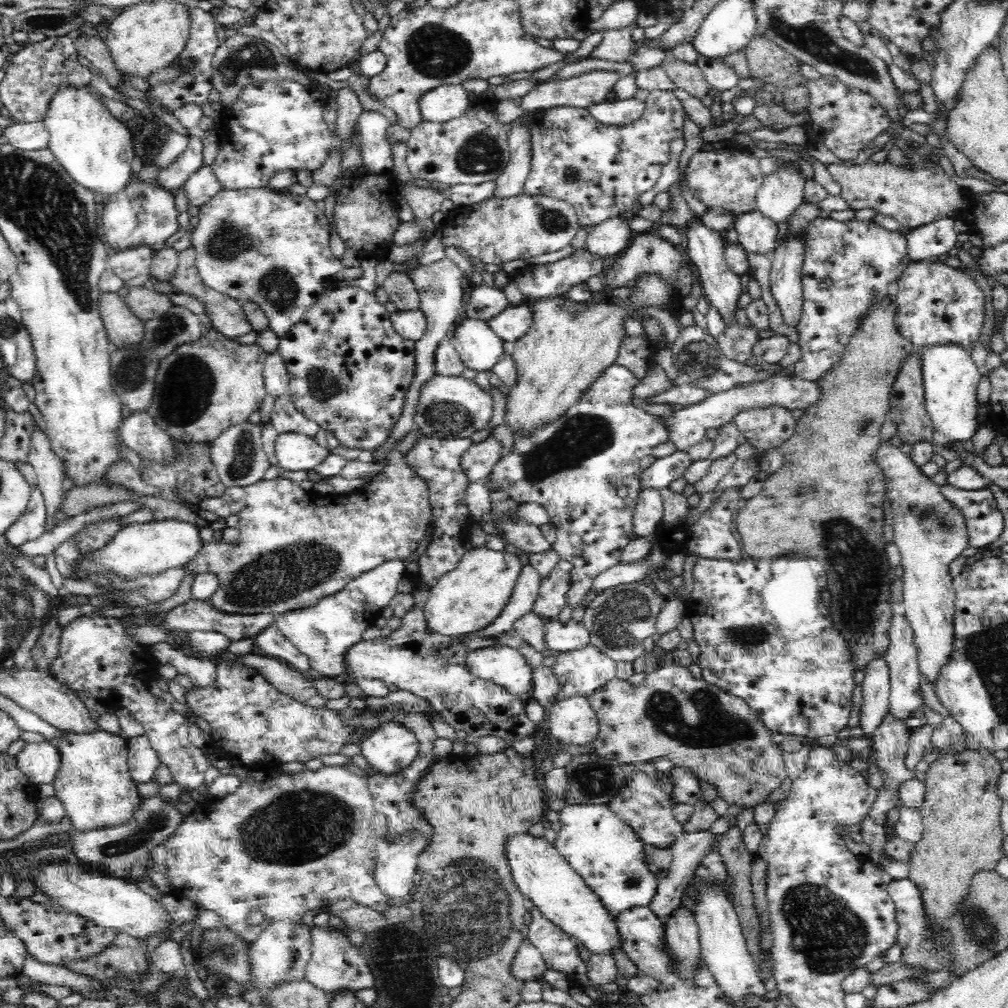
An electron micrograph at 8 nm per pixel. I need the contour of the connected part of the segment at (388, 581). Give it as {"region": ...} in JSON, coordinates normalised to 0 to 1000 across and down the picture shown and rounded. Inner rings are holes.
{"region":[[[395,556],[376,560],[369,566],[360,568],[358,571],[345,577],[345,580],[338,587],[333,587],[331,590],[319,593],[310,602],[273,611],[273,621],[278,625],[278,628],[300,649],[303,649],[307,653],[310,670],[335,674],[341,672],[340,655],[345,643],[350,639],[359,637],[359,629],[361,629],[364,623],[379,618],[379,605],[386,601],[387,595],[395,588],[395,579],[405,570],[402,562],[403,559],[401,557]]]}

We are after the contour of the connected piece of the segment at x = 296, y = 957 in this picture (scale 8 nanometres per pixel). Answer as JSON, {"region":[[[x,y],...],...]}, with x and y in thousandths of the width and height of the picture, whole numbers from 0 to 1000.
{"region":[[[272,913],[262,921],[256,931],[247,938],[249,970],[251,973],[237,984],[246,996],[252,998],[267,997],[262,994],[262,986],[272,977],[282,972],[304,971],[304,958],[309,951],[309,920],[292,913]]]}

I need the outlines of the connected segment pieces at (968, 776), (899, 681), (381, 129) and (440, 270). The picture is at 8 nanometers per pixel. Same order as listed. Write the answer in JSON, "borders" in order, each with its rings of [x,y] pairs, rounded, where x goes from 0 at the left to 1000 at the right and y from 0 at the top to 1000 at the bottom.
{"borders":[[[[976,743],[976,746],[968,746],[968,744],[948,744],[948,748],[938,748],[935,754],[923,757],[923,764],[919,765],[919,794],[917,794],[914,799],[913,805],[915,812],[917,813],[917,828],[914,835],[908,837],[902,857],[902,872],[907,875],[907,877],[913,882],[913,885],[916,889],[916,898],[919,901],[920,908],[924,910],[924,913],[928,917],[938,918],[940,911],[944,909],[950,901],[952,901],[952,895],[956,893],[956,889],[960,887],[960,883],[964,877],[964,871],[970,863],[973,862],[983,862],[987,863],[990,853],[995,849],[995,835],[997,833],[995,824],[993,823],[993,800],[995,799],[996,794],[991,791],[989,786],[989,778],[991,777],[991,770],[994,766],[992,760],[992,754],[990,754],[984,748],[980,748],[980,745]]],[[[886,609],[883,633],[881,645],[876,649],[883,664],[882,706],[885,707],[885,712],[897,715],[905,711],[905,706],[914,703],[915,698],[917,698],[917,690],[913,685],[913,666],[908,630],[898,610]]],[[[362,110],[356,116],[356,129],[359,136],[359,156],[361,166],[367,172],[388,173],[391,165],[391,152],[383,136],[387,121],[377,111]]],[[[444,256],[438,257],[426,263],[413,263],[405,265],[403,261],[390,261],[387,259],[376,258],[372,264],[373,276],[372,284],[380,283],[380,279],[387,270],[398,270],[404,272],[412,282],[416,292],[416,307],[421,311],[424,322],[421,333],[412,338],[413,365],[412,373],[409,376],[408,383],[405,384],[403,399],[400,401],[400,407],[397,415],[393,417],[392,424],[389,424],[387,436],[381,440],[373,443],[369,447],[368,458],[383,458],[387,448],[393,446],[393,440],[403,435],[403,431],[409,427],[409,413],[413,413],[413,401],[417,397],[417,383],[423,377],[427,377],[434,369],[431,367],[433,360],[433,345],[438,336],[444,335],[452,320],[458,315],[458,310],[462,299],[463,284],[458,279],[460,272],[454,264]]]]}

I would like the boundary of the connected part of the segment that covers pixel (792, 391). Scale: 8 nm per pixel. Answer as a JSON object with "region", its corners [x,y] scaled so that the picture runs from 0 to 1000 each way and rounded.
{"region":[[[779,368],[757,378],[739,379],[718,389],[708,389],[696,399],[668,408],[666,413],[659,414],[659,416],[661,416],[661,422],[663,422],[664,437],[670,440],[671,446],[683,448],[685,442],[692,440],[699,434],[702,425],[714,425],[722,421],[735,406],[744,403],[761,405],[763,402],[770,401],[785,408],[790,407],[790,405],[797,407],[811,399],[812,395],[813,395],[813,384],[812,384],[810,378],[798,377]]]}

